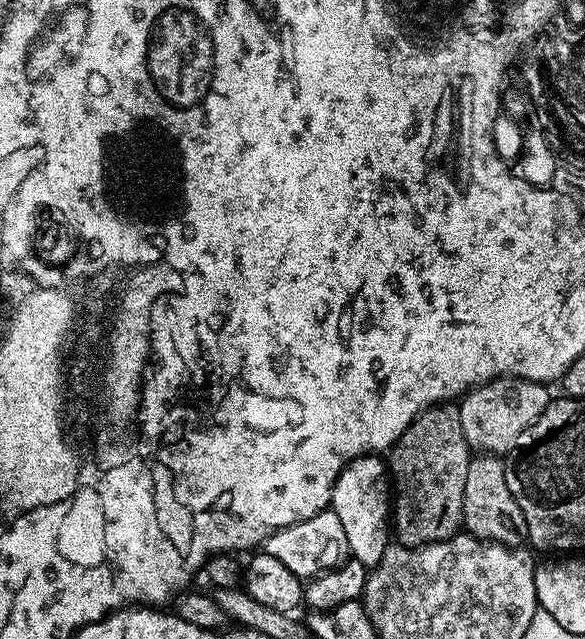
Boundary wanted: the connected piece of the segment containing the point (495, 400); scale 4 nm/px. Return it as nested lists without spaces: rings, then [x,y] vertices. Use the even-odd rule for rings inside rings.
[[[498,376],[495,380],[488,380],[485,384],[478,384],[470,388],[459,400],[459,423],[463,425],[463,438],[467,438],[470,449],[477,454],[507,454],[519,439],[519,434],[527,430],[547,410],[551,393],[546,385],[539,380],[524,380],[518,376]]]

